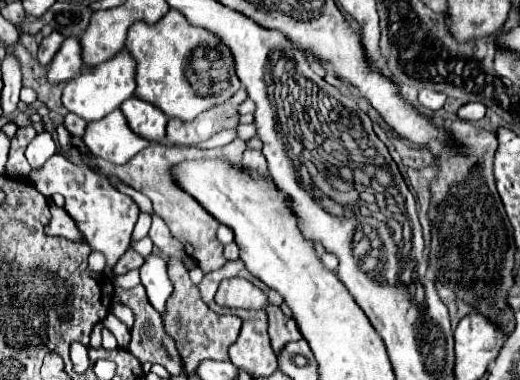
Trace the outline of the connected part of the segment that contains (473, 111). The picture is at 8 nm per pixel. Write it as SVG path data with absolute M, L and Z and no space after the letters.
M477 102L465 104L465 106L459 108L457 116L459 116L461 120L481 120L481 118L485 116L485 106L483 106L483 104L477 104Z

